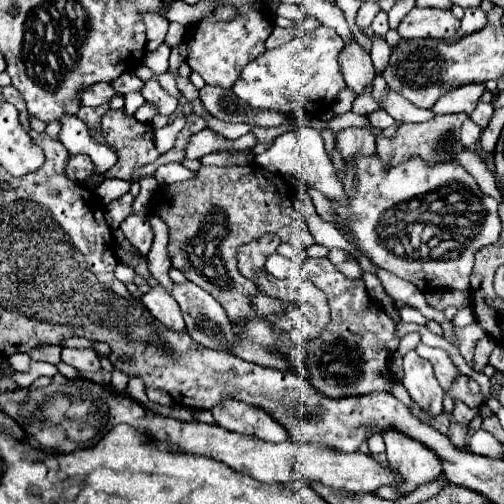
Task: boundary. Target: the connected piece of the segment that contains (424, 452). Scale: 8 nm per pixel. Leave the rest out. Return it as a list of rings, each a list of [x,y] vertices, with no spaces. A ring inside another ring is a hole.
[[[383,432],[383,440],[387,444],[387,466],[391,466],[391,470],[395,472],[395,476],[399,476],[399,480],[403,480],[403,484],[395,484],[395,492],[407,496],[411,492],[415,492],[421,484],[431,484],[433,480],[437,480],[441,476],[441,460],[429,450],[425,448],[421,442],[407,438],[405,434],[399,432]]]

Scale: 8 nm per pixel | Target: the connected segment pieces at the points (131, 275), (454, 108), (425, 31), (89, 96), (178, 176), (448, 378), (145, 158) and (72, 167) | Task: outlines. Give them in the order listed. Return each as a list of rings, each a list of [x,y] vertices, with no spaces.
[[[118,261],[115,276],[117,276],[123,284],[129,284],[129,282],[135,280],[135,270],[129,268],[129,266],[124,264],[122,261]]]
[[[469,84],[467,88],[457,88],[455,92],[449,92],[447,96],[441,96],[435,102],[435,108],[431,108],[435,114],[471,114],[485,92],[483,84]]]
[[[413,8],[399,24],[401,38],[445,38],[455,36],[459,20],[451,10],[439,8]]]
[[[99,82],[91,88],[87,88],[83,94],[81,94],[81,104],[85,106],[101,106],[105,102],[109,102],[113,96],[117,96],[115,88],[107,82]]]
[[[175,162],[175,164],[159,166],[157,172],[155,172],[155,178],[157,178],[159,186],[167,186],[167,184],[175,184],[175,182],[193,178],[193,171],[189,170],[189,168],[185,168],[183,164]]]
[[[419,344],[417,346],[417,354],[423,356],[425,360],[429,360],[433,364],[435,378],[439,380],[439,384],[443,386],[443,390],[447,390],[451,386],[451,382],[455,380],[455,376],[459,374],[457,366],[449,360],[447,352],[445,350],[439,350],[439,348],[429,348],[425,344]]]
[[[109,110],[101,128],[107,146],[117,152],[117,178],[131,180],[137,168],[159,158],[151,124],[141,124],[133,116],[125,116],[123,110]]]
[[[69,156],[69,164],[67,164],[67,176],[77,182],[83,182],[85,178],[89,178],[95,172],[95,164],[91,164],[89,156]]]

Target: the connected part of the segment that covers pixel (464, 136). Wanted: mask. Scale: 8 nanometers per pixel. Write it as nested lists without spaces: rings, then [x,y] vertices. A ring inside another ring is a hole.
[[[465,120],[463,126],[461,126],[461,142],[463,142],[463,146],[473,146],[473,144],[479,140],[481,130],[483,130],[483,128],[477,126],[475,122]]]

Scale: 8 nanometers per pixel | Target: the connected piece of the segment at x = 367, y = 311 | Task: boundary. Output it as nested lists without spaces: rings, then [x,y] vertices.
[[[305,258],[299,272],[301,278],[311,280],[327,294],[331,308],[331,322],[327,328],[305,344],[307,358],[303,360],[303,370],[309,384],[333,400],[371,392],[391,392],[395,378],[389,370],[389,360],[399,348],[395,322],[375,306],[361,280],[347,280],[327,258]]]

